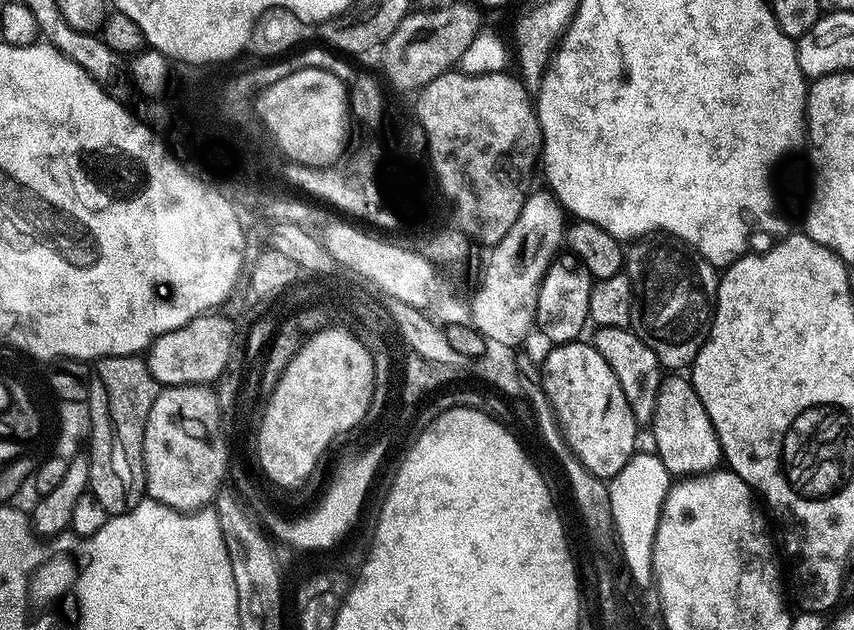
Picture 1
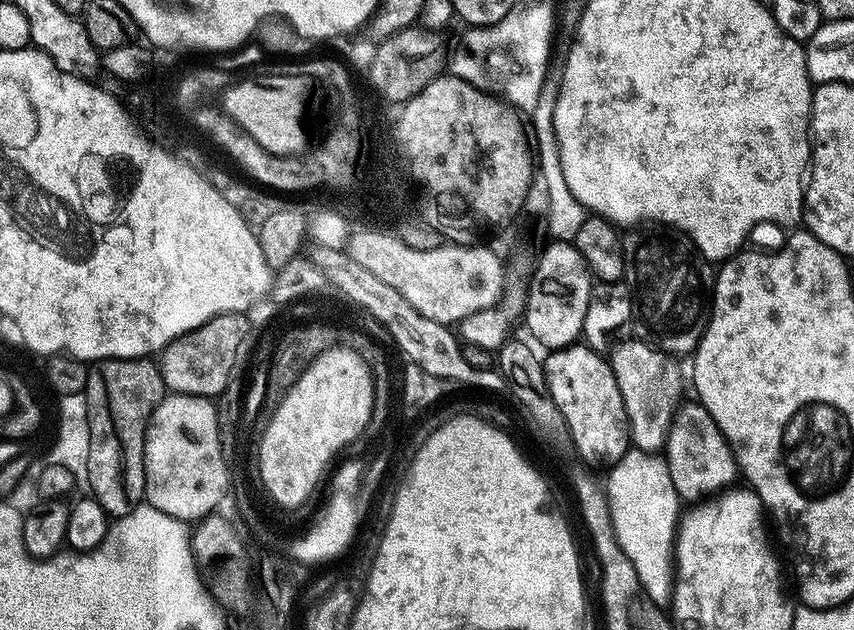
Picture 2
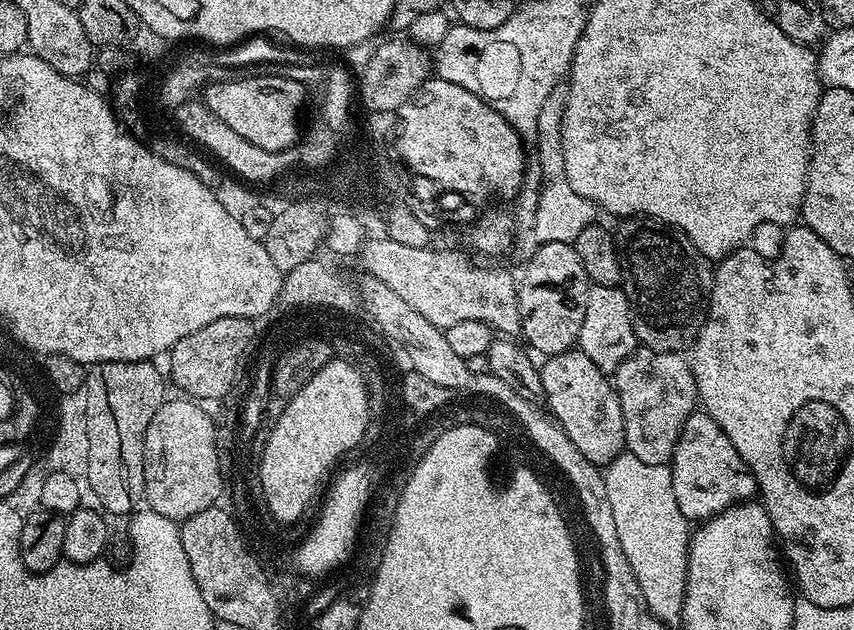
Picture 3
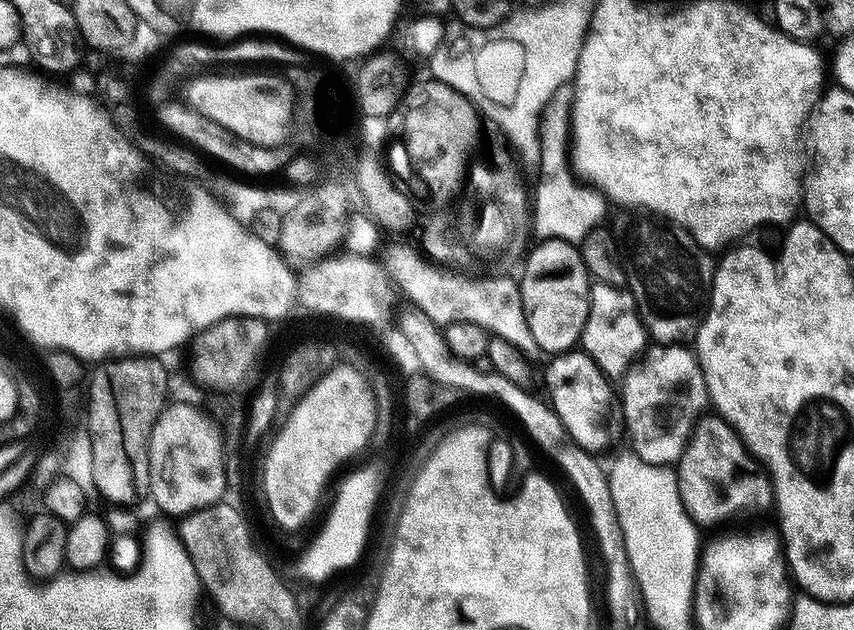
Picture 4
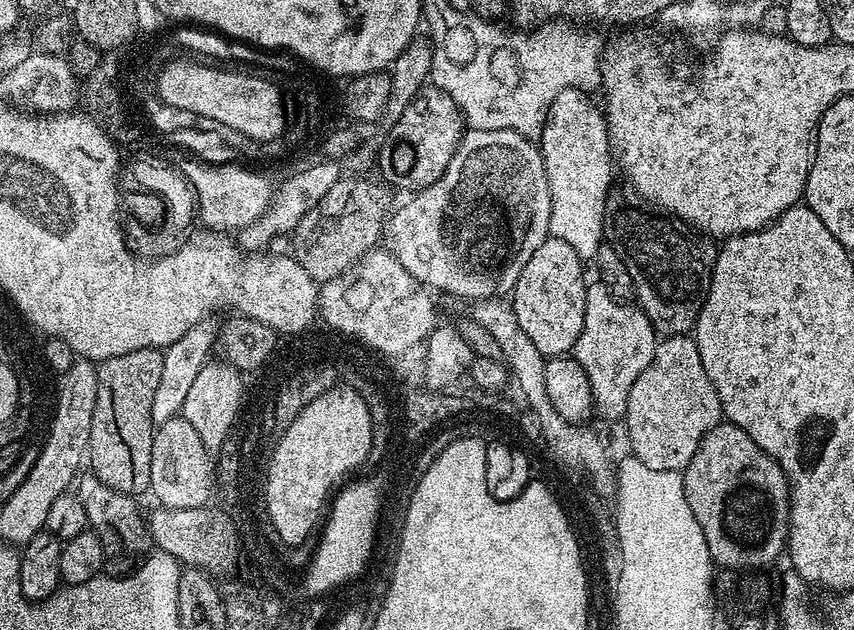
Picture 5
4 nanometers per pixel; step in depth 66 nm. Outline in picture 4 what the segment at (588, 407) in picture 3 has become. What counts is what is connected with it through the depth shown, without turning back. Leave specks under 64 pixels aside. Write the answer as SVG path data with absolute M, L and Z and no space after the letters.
M582 350L562 352L549 360L552 361L544 372L544 384L548 387L546 396L551 408L563 422L573 443L590 453L600 454L612 440L614 394L608 386L607 377Z

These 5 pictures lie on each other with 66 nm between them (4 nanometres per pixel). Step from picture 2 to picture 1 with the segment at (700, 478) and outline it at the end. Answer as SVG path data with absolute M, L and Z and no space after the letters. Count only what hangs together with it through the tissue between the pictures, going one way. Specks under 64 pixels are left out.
M668 374L660 381L654 414L650 421L656 456L673 478L703 476L717 471L722 464L720 439L702 406L702 398L694 390L691 379L680 374Z

